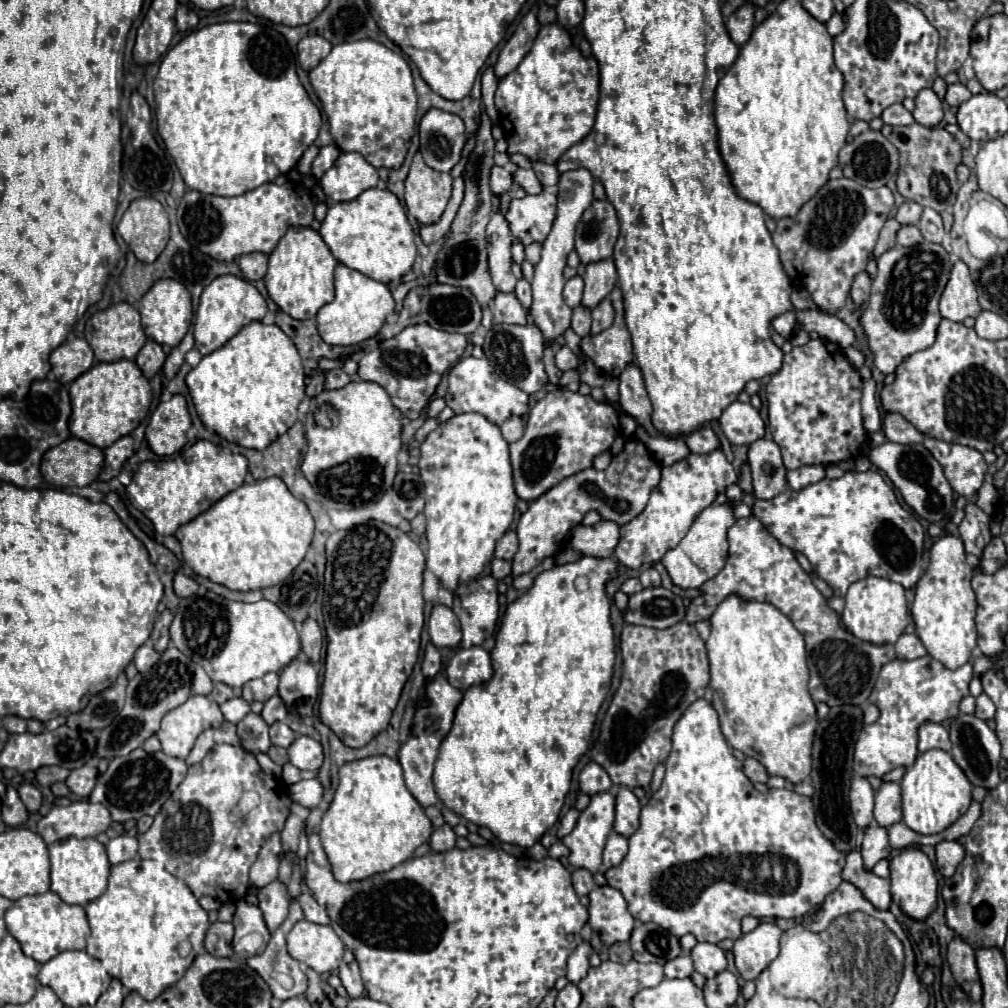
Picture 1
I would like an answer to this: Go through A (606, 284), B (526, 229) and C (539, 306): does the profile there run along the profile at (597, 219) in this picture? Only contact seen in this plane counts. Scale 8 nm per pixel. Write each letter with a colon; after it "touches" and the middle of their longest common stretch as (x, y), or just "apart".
A: touches (599, 260)
B: apart
C: touches (579, 222)

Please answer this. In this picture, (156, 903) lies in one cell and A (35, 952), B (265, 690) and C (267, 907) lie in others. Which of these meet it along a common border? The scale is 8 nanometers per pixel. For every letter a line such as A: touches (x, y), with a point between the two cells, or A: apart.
A: touches (89, 927)
B: apart
C: apart

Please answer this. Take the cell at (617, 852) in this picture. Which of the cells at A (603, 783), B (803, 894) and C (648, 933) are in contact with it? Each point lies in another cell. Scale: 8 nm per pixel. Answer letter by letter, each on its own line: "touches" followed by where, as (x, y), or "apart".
A: apart
B: touches (623, 858)
C: apart

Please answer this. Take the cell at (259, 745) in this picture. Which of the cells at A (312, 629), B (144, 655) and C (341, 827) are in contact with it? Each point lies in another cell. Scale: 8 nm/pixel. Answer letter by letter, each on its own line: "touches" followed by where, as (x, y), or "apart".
A: apart
B: apart
C: apart

